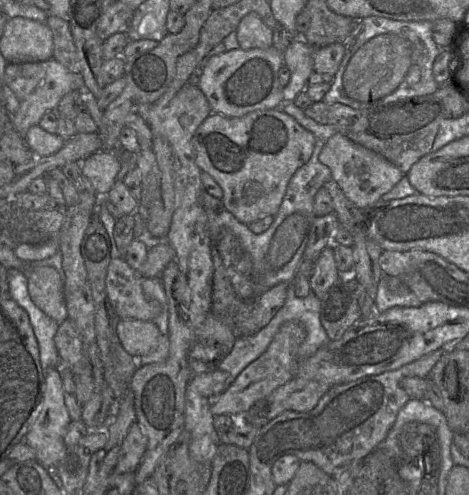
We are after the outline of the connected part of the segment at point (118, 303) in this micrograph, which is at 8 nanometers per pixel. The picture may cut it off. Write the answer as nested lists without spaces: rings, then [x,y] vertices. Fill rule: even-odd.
[[[112,258],[106,275],[109,301],[120,320],[153,321],[161,312],[161,305],[149,300],[138,273],[123,258]]]

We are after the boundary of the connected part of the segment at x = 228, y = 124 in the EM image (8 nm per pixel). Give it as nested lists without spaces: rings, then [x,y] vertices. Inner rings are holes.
[[[265,109],[236,118],[212,113],[196,129],[191,144],[196,165],[221,187],[225,209],[249,225],[278,213],[292,176],[313,154],[315,136],[285,112]]]

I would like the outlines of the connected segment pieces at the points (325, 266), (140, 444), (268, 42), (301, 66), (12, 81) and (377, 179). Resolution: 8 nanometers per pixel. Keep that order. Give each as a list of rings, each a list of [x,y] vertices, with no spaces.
[[[326,247],[315,261],[309,277],[311,291],[322,301],[339,279],[333,247]]]
[[[134,423],[123,440],[113,473],[134,472],[146,449],[147,440],[138,424]]]
[[[249,13],[241,19],[236,34],[239,48],[242,50],[267,49],[272,46],[273,30],[255,13]]]
[[[295,37],[289,47],[284,51],[284,64],[290,71],[290,81],[283,88],[284,102],[293,101],[296,96],[304,92],[308,86],[309,77],[314,72],[312,53],[313,47],[309,45],[305,39],[298,37]]]
[[[53,58],[42,62],[7,64],[4,83],[13,91],[19,103],[17,112],[10,116],[10,123],[22,138],[30,127],[39,124],[47,112],[56,110],[64,95],[82,89],[80,74],[69,72]]]
[[[340,132],[333,135],[321,153],[319,161],[330,168],[332,179],[339,185],[345,196],[358,208],[371,209],[404,176],[395,165],[381,155],[367,149]]]

